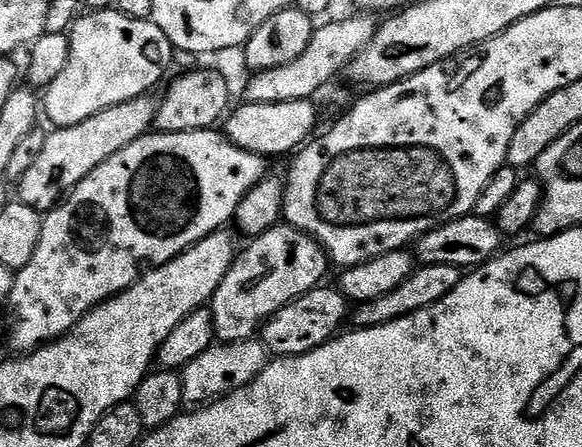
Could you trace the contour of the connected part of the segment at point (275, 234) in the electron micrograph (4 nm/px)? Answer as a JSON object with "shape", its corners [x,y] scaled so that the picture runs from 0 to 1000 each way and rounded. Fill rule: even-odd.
{"shape":[[[488,497],[473,503],[466,515],[459,515],[459,523],[445,523],[443,528],[433,530],[433,535],[430,535],[423,546],[428,548],[424,548],[423,555],[416,553],[412,562],[409,562],[407,575],[400,579],[397,604],[390,604],[383,631],[376,631],[376,649],[369,649],[369,658],[363,673],[363,696],[366,700],[366,747],[381,770],[411,767],[418,761],[436,758],[436,754],[443,749],[445,736],[454,718],[460,716],[462,709],[471,707],[476,696],[479,696],[486,685],[498,680],[498,676],[507,667],[514,667],[521,658],[533,653],[538,644],[546,642],[546,638],[557,629],[552,624],[557,622],[558,606],[562,606],[564,600],[569,600],[569,584],[565,575],[560,573],[557,555],[553,555],[536,528],[531,528],[526,519],[517,519],[514,512],[503,510],[500,503]]]}

